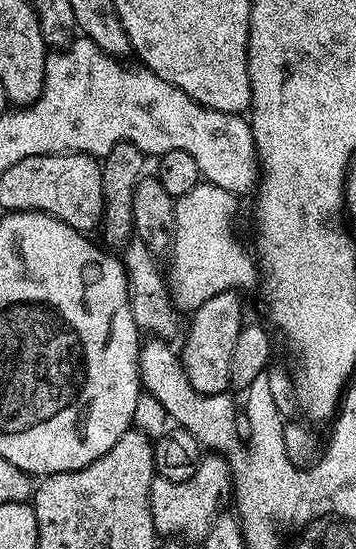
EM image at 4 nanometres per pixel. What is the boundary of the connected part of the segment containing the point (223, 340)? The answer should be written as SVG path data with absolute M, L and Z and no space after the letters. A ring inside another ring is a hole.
M226 290L210 300L205 300L201 308L191 315L191 323L187 326L187 339L181 349L183 371L189 378L189 384L202 394L221 394L231 386L229 376L229 359L240 330L245 325L243 306L239 303L235 290Z

